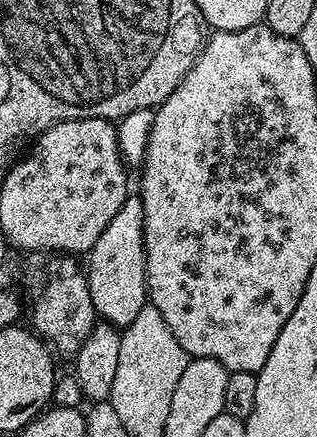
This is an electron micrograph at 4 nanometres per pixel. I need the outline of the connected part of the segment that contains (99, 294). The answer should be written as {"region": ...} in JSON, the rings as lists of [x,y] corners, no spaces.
{"region":[[[138,195],[127,196],[121,211],[117,211],[109,227],[101,231],[101,239],[97,239],[90,253],[86,254],[85,272],[93,307],[104,322],[116,327],[127,326],[133,323],[133,319],[141,312],[141,307],[149,304],[143,238],[143,201]]]}

